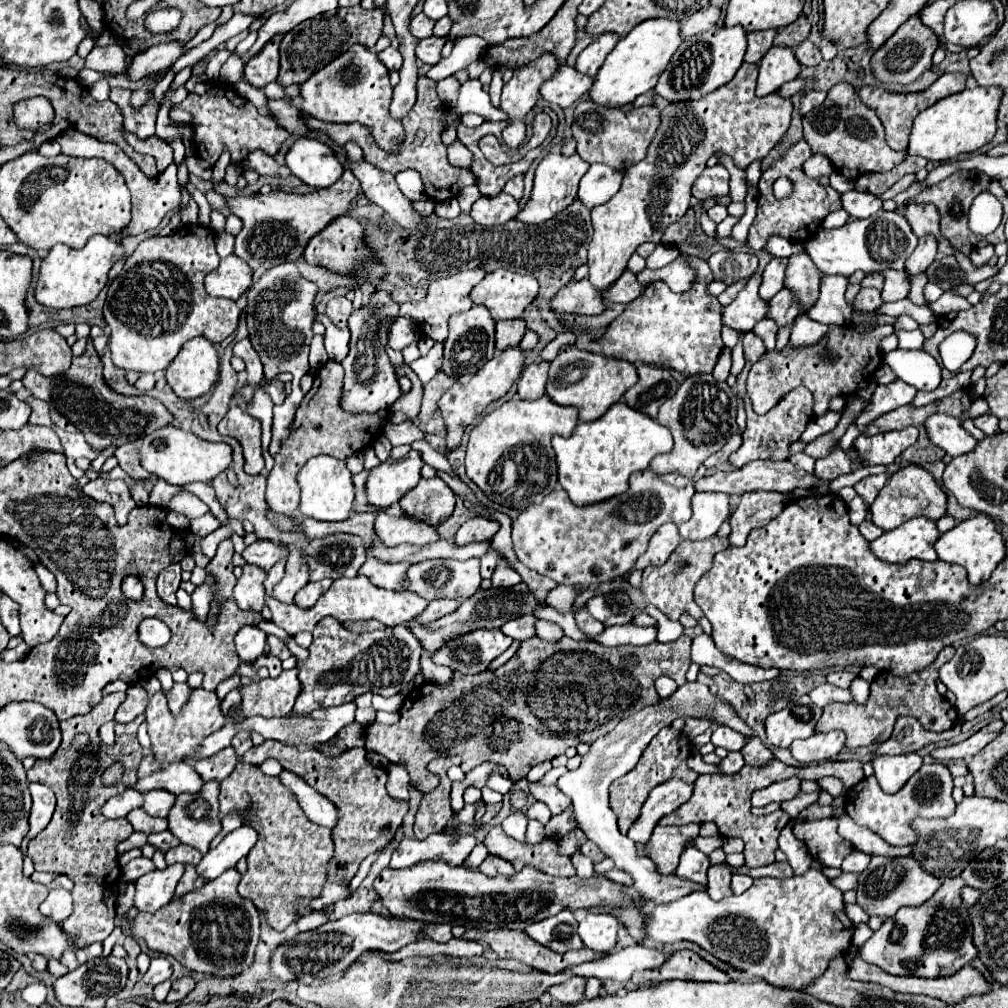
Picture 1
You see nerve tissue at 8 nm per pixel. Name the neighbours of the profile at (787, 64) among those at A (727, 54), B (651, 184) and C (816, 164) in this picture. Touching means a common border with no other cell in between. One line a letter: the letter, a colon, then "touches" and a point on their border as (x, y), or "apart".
A: apart
B: touches (756, 86)
C: apart

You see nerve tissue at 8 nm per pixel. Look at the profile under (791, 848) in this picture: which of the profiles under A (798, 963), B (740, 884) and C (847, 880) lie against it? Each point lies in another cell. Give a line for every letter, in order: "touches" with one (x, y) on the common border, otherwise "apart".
A: touches (804, 872)
B: apart
C: apart

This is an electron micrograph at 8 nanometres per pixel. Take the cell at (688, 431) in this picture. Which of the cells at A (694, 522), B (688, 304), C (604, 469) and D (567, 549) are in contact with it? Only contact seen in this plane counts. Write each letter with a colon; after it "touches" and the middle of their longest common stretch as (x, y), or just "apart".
A: apart
B: touches (698, 373)
C: touches (672, 441)
D: touches (669, 472)

